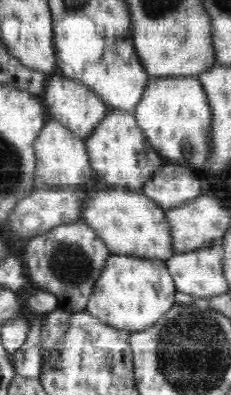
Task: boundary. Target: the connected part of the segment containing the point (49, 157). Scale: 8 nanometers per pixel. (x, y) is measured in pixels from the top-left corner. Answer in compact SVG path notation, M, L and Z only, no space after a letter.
M48 117L45 126L34 140L36 181L41 187L86 186L96 182L94 169L89 162L85 140L73 134L59 121Z

